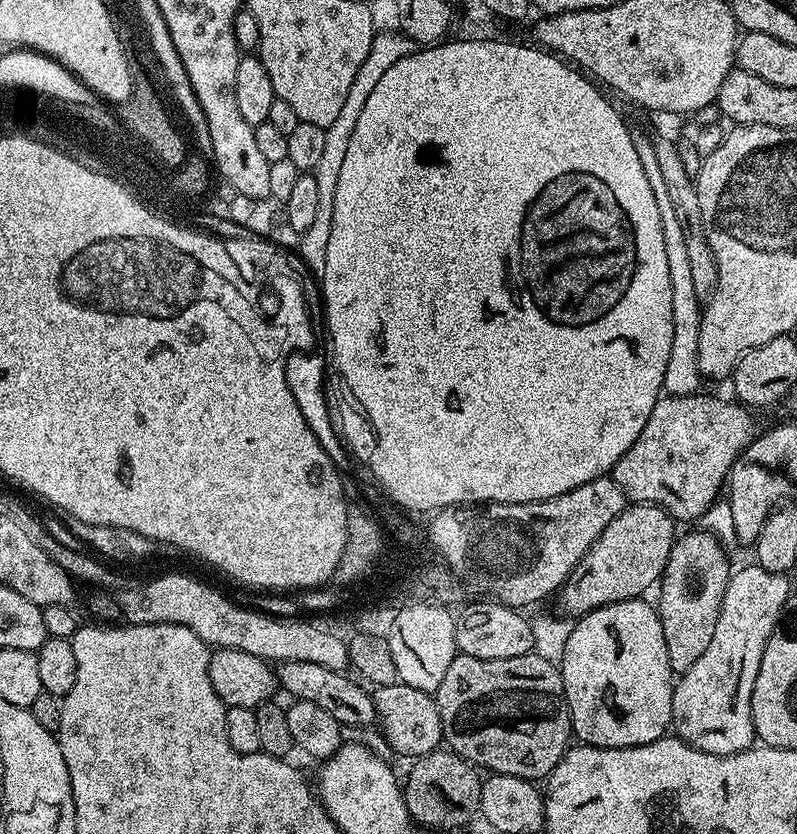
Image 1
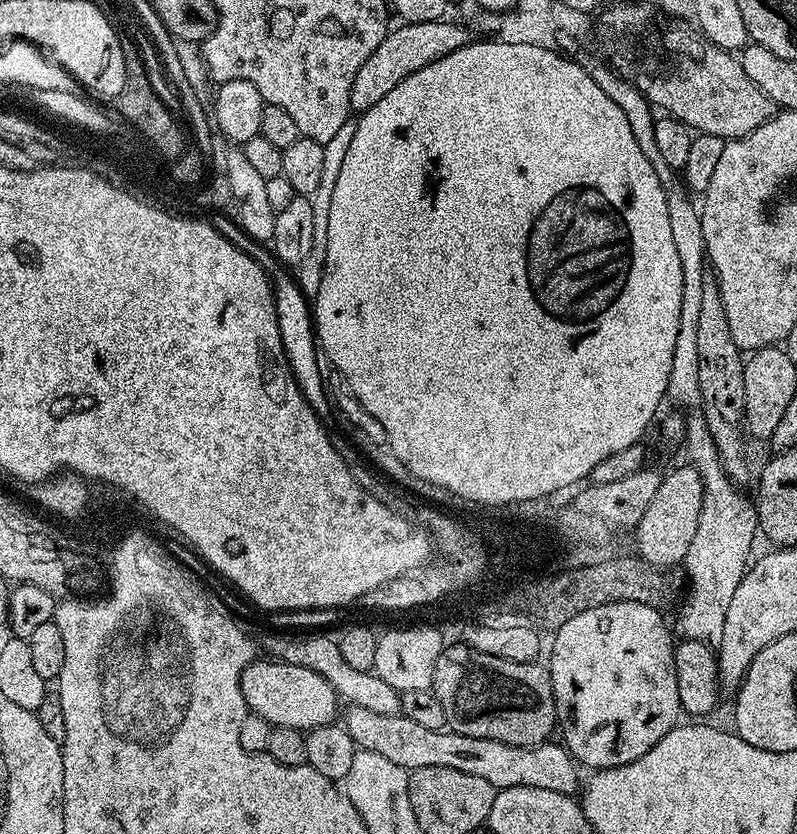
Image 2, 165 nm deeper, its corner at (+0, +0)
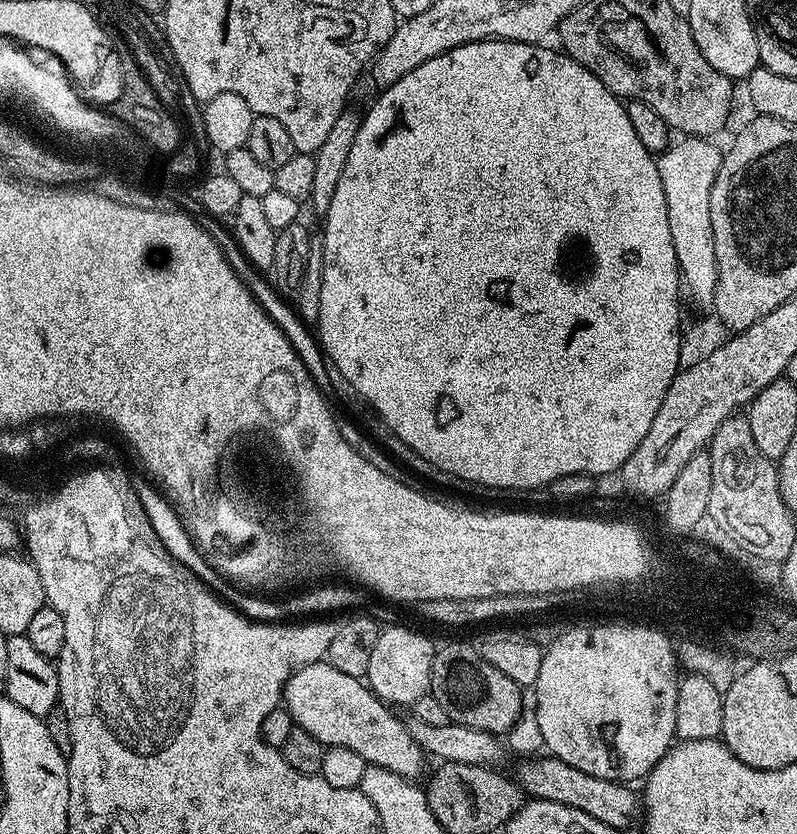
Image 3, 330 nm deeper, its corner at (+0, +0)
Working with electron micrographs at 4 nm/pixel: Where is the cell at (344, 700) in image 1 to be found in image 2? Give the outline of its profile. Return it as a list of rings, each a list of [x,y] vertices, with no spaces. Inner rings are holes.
[[[353,704],[343,709],[342,723],[357,749],[374,750],[374,754],[382,754],[389,762],[409,770],[446,766],[462,770],[463,774],[481,777],[497,790],[510,786],[538,786],[538,790],[558,790],[558,794],[577,791],[577,761],[572,759],[571,752],[560,742],[506,746],[506,742],[494,742],[494,738],[470,738],[451,730],[429,730],[427,726],[413,722],[402,714],[374,714],[363,706]]]

